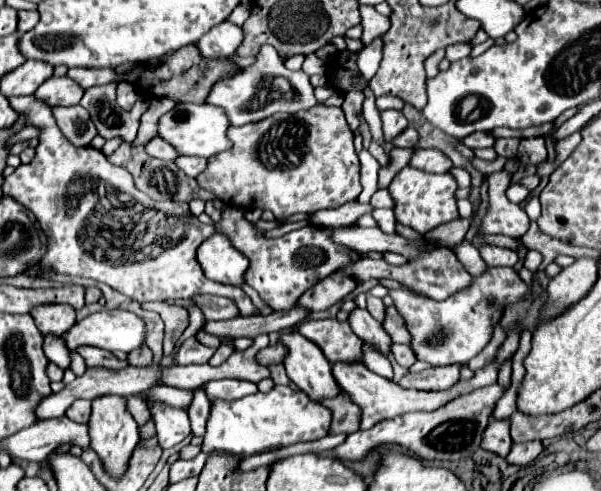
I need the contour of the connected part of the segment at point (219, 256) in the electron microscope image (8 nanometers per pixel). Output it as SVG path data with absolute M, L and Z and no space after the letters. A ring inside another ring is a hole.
M215 234L205 240L197 250L197 260L209 280L237 288L245 284L249 260L243 252L235 250L223 234Z

